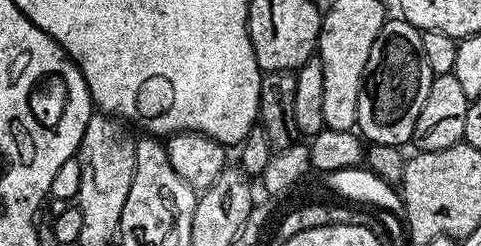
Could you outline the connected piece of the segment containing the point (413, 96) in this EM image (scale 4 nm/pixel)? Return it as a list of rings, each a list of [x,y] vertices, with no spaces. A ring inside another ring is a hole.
[[[402,18],[387,19],[377,34],[377,42],[373,42],[373,50],[369,50],[367,74],[359,92],[357,128],[362,139],[371,144],[410,145],[431,78],[423,53],[423,32]]]

